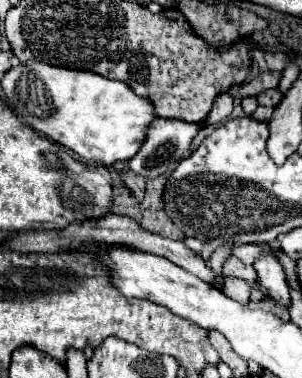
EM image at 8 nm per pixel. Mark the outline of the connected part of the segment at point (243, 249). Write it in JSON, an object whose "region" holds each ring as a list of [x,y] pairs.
{"region":[[[242,244],[242,246],[234,248],[234,256],[238,260],[242,260],[244,264],[254,264],[254,260],[262,254],[264,248],[270,248],[270,246],[262,246],[262,244]]]}

